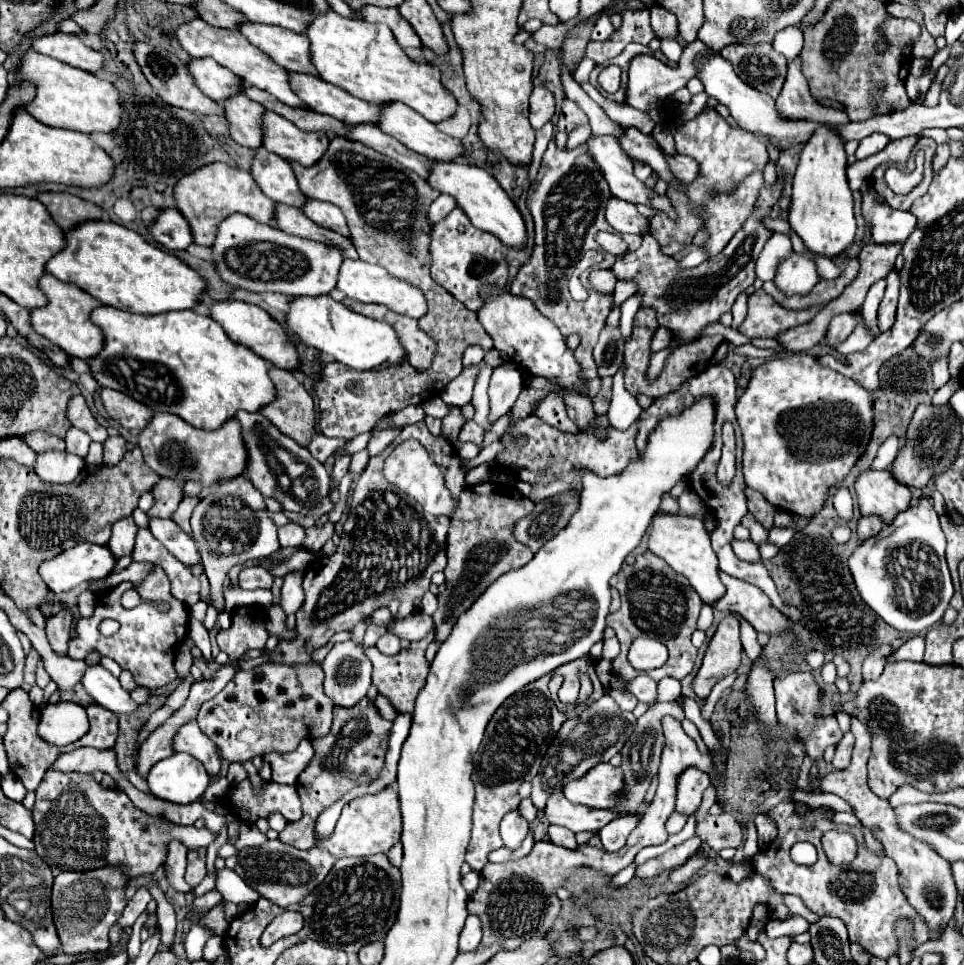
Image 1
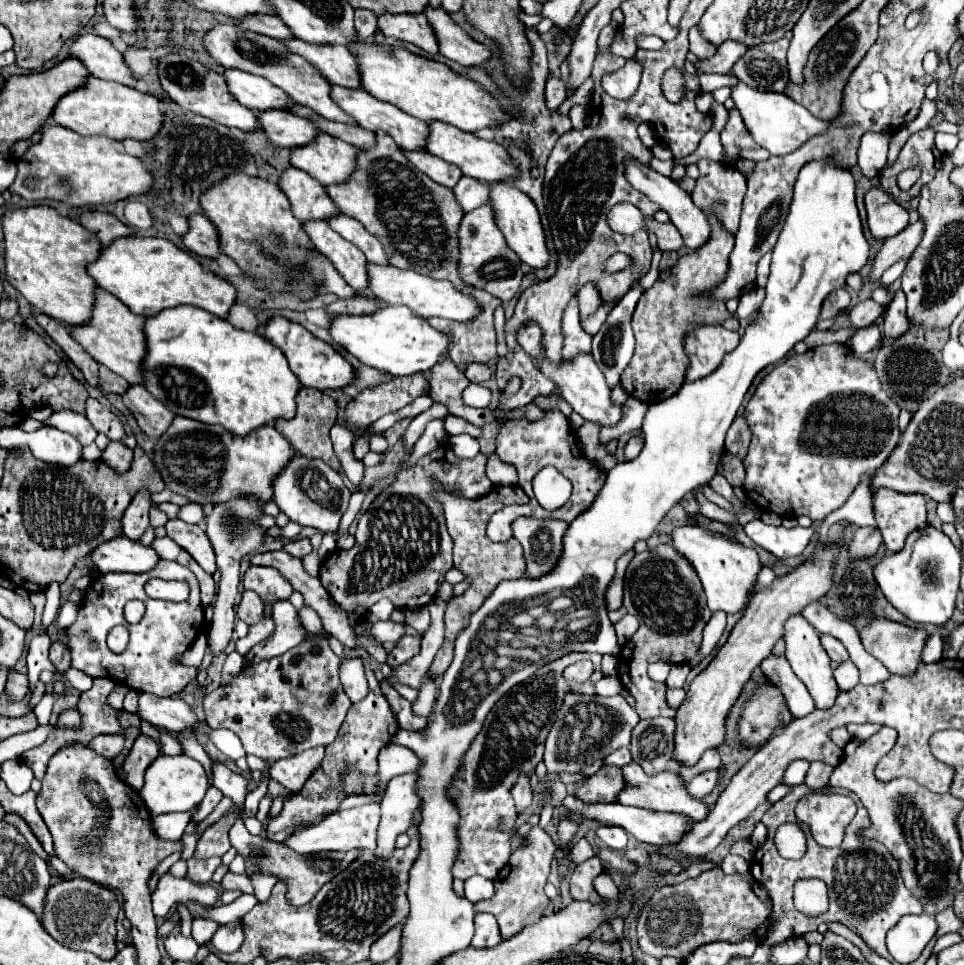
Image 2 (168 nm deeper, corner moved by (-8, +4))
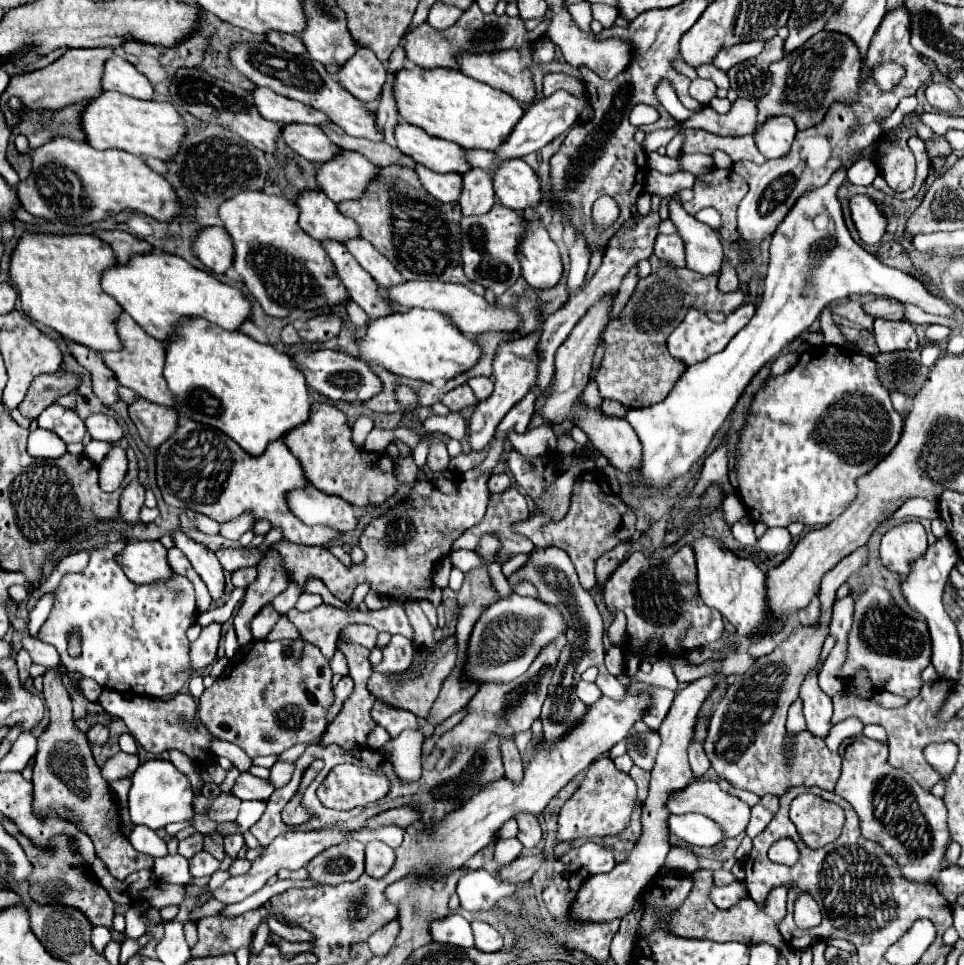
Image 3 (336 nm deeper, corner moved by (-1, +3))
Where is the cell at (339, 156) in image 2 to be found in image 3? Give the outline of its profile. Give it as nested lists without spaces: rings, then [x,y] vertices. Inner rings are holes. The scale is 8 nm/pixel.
[[[341,150],[333,162],[321,164],[317,172],[317,180],[323,192],[335,202],[341,204],[345,200],[357,200],[365,194],[371,180],[379,176],[381,168],[371,164],[365,156],[357,152]]]

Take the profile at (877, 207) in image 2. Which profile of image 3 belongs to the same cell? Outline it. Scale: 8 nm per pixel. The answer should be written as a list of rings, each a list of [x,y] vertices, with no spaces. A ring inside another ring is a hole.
[[[851,198],[849,200],[849,210],[851,210],[851,218],[853,224],[861,236],[861,240],[865,244],[879,244],[885,228],[887,228],[887,220],[881,214],[881,210],[877,208],[875,202],[859,202],[859,198]]]

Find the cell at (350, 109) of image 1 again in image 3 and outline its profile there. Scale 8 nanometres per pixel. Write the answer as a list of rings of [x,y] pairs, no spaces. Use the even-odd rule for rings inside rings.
[[[407,122],[397,124],[395,128],[395,140],[399,144],[399,150],[413,156],[417,164],[427,166],[433,172],[457,172],[457,174],[467,174],[471,170],[471,164],[467,162],[465,148],[449,142],[449,140],[439,140],[425,130],[417,126],[409,126]]]

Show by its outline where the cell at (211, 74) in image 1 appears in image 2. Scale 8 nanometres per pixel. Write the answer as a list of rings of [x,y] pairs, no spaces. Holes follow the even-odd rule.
[[[226,69],[224,79],[230,95],[252,111],[286,109],[288,105],[292,105],[290,97],[282,89],[266,81],[264,77],[258,77],[240,69]]]

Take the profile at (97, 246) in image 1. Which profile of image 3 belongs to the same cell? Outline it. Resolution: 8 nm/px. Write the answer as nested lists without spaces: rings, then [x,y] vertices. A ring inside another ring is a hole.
[[[165,252],[135,256],[129,264],[117,264],[105,270],[101,286],[147,334],[161,342],[173,338],[173,330],[185,316],[205,318],[223,330],[239,330],[253,312],[249,298],[239,288],[227,286],[215,276],[193,268],[183,258]]]

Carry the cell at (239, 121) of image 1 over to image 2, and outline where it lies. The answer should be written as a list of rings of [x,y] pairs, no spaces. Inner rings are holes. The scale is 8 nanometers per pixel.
[[[280,109],[258,111],[258,123],[274,145],[286,147],[286,149],[306,145],[316,135],[316,127],[308,119],[296,117]]]

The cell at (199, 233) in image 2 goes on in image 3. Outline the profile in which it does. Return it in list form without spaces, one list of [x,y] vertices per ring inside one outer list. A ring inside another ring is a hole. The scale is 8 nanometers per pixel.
[[[211,226],[209,230],[203,230],[195,238],[193,250],[197,252],[199,260],[215,274],[225,274],[233,264],[233,240],[225,232],[225,228]]]

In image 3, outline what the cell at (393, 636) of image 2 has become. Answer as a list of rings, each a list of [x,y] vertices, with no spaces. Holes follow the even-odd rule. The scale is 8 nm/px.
[[[351,624],[341,630],[339,638],[349,644],[361,644],[365,648],[375,648],[377,630],[373,630],[373,626],[367,626],[367,624]]]

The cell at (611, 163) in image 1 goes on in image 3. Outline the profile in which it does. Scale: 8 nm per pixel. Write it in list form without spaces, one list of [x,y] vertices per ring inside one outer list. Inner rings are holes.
[[[675,200],[669,202],[669,214],[671,214],[671,222],[677,226],[679,236],[685,242],[687,268],[707,276],[719,274],[723,262],[723,246],[717,232],[707,224],[697,222]]]

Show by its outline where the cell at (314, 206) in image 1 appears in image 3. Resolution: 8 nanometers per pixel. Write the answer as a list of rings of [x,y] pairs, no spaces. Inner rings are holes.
[[[355,238],[353,242],[345,242],[347,250],[355,256],[355,260],[375,278],[379,288],[391,288],[395,284],[403,284],[405,278],[399,274],[399,270],[383,256],[379,254],[373,244],[369,244],[363,238]]]

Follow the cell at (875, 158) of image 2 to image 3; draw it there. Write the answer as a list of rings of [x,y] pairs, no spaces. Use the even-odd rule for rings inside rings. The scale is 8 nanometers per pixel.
[[[867,158],[855,162],[847,172],[847,180],[857,186],[869,186],[875,180],[875,176],[877,176],[877,166],[873,166],[873,162]]]

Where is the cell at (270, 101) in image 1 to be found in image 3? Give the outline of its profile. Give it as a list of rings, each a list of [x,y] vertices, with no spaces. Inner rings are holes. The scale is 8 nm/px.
[[[337,124],[333,126],[325,126],[325,134],[329,134],[329,138],[333,142],[337,142],[337,146],[341,146],[343,150],[353,150],[363,154],[365,158],[369,158],[375,166],[403,166],[403,168],[415,168],[415,160],[407,154],[403,154],[399,148],[391,148],[385,142],[373,142],[373,140],[363,140],[363,138],[353,138],[349,134],[345,134]]]

